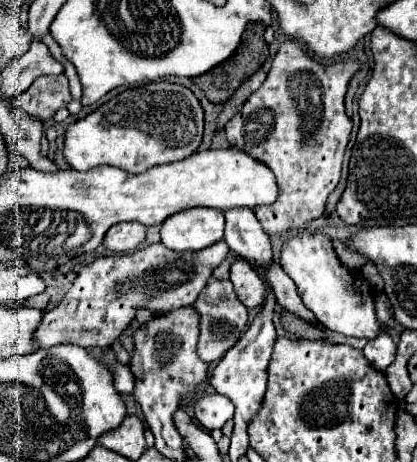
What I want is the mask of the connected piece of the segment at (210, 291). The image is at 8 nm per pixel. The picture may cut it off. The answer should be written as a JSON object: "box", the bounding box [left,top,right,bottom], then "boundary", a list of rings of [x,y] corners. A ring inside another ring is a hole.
{"box":[193,276,249,362],"boundary":[[[215,276],[209,278],[207,286],[201,290],[197,300],[193,302],[195,312],[199,314],[199,344],[197,344],[197,354],[203,362],[219,362],[223,354],[237,344],[241,334],[247,328],[249,320],[249,310],[239,304],[239,298],[235,296],[233,284],[229,280],[217,280]]]}

